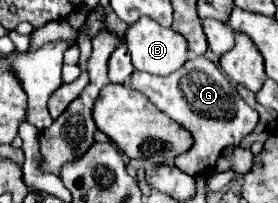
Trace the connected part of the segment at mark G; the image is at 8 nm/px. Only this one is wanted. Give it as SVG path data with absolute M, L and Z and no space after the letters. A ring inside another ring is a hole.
M206 57L188 59L178 71L156 77L150 73L134 71L130 77L130 87L144 93L152 105L164 111L172 121L184 127L194 143L188 153L182 153L174 159L174 165L192 177L210 173L228 145L238 145L248 133L254 131L258 123L258 113L244 103L244 99L236 93L234 85L224 77L224 73Z

